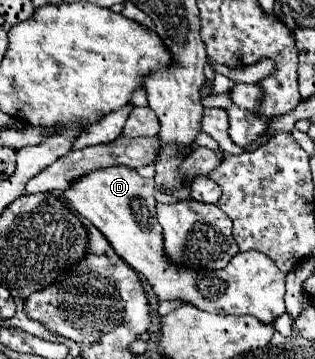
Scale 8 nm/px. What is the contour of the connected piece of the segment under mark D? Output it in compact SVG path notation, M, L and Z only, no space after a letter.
M125 165L95 169L75 179L69 189L63 191L63 197L107 237L123 261L151 283L159 299L183 299L211 313L253 315L263 323L273 323L275 317L285 313L285 273L281 273L261 251L237 253L225 269L215 271L213 281L207 281L207 273L171 265L163 253L161 225L155 217L155 183L153 179L141 177L135 169Z

